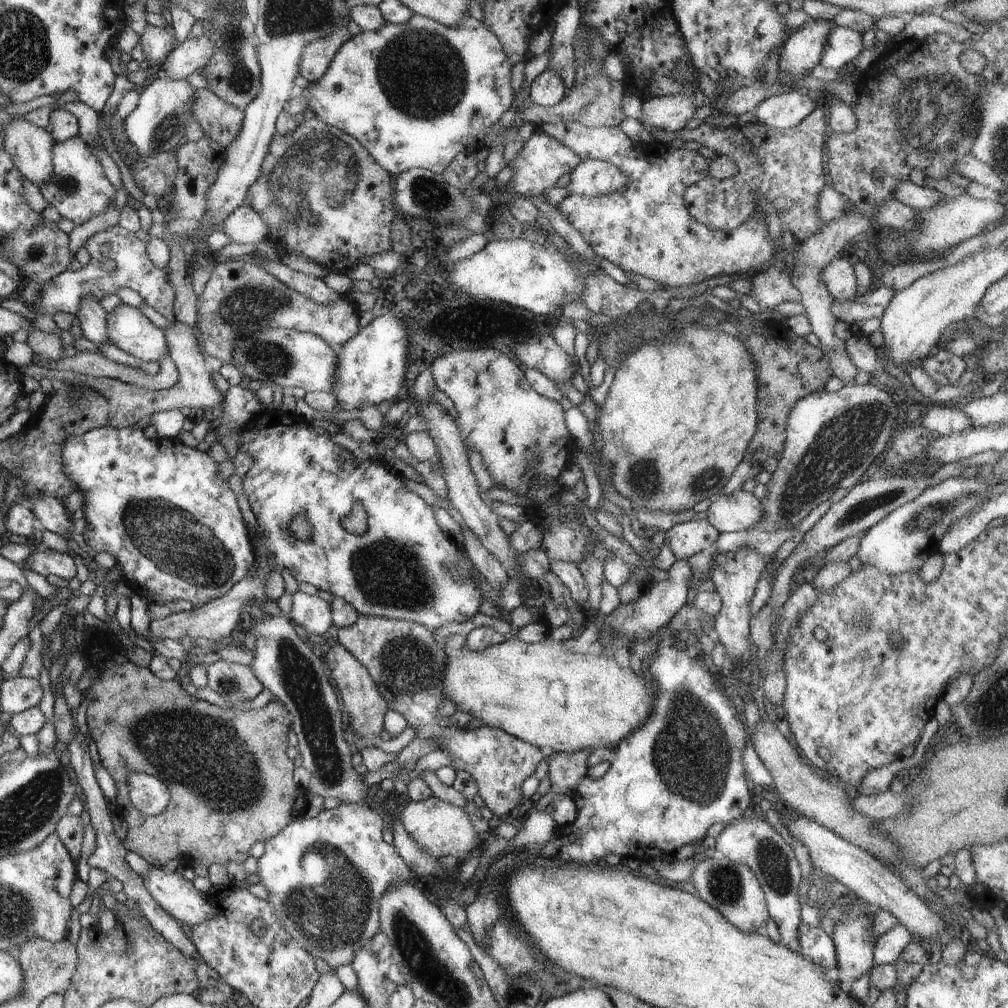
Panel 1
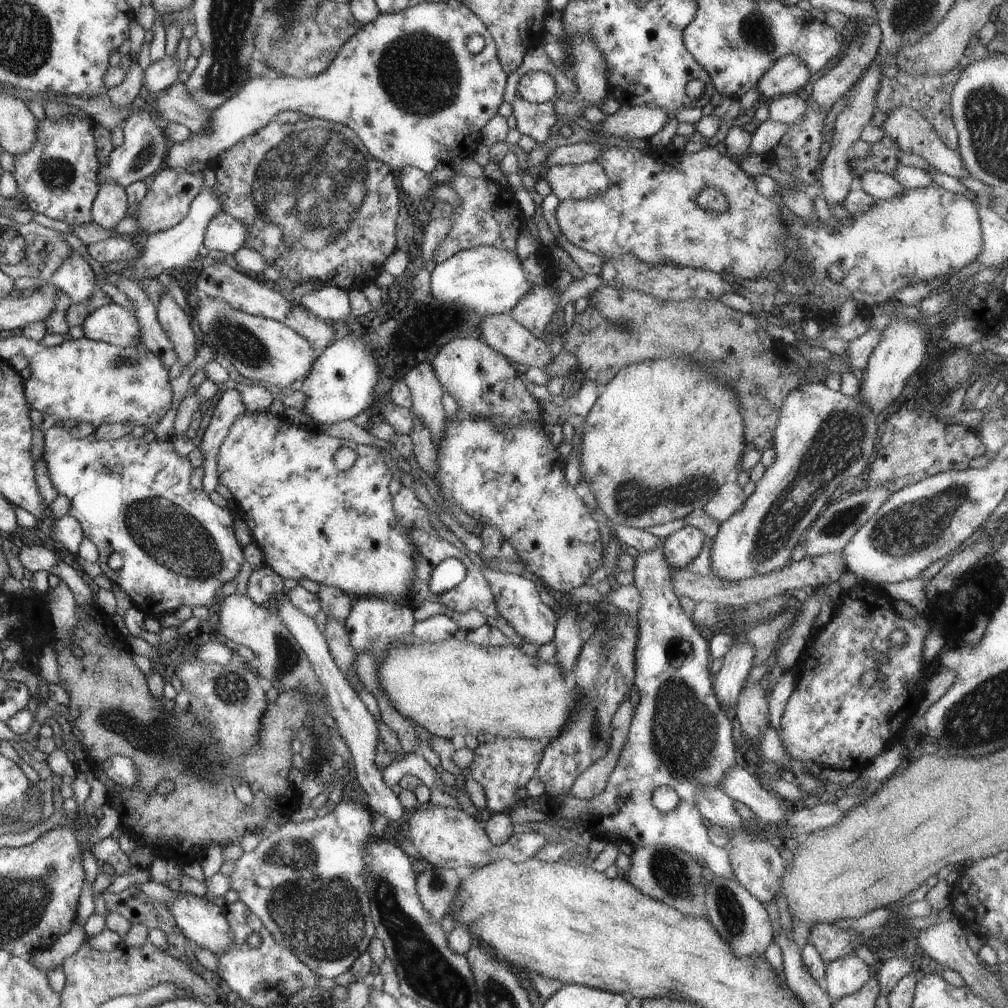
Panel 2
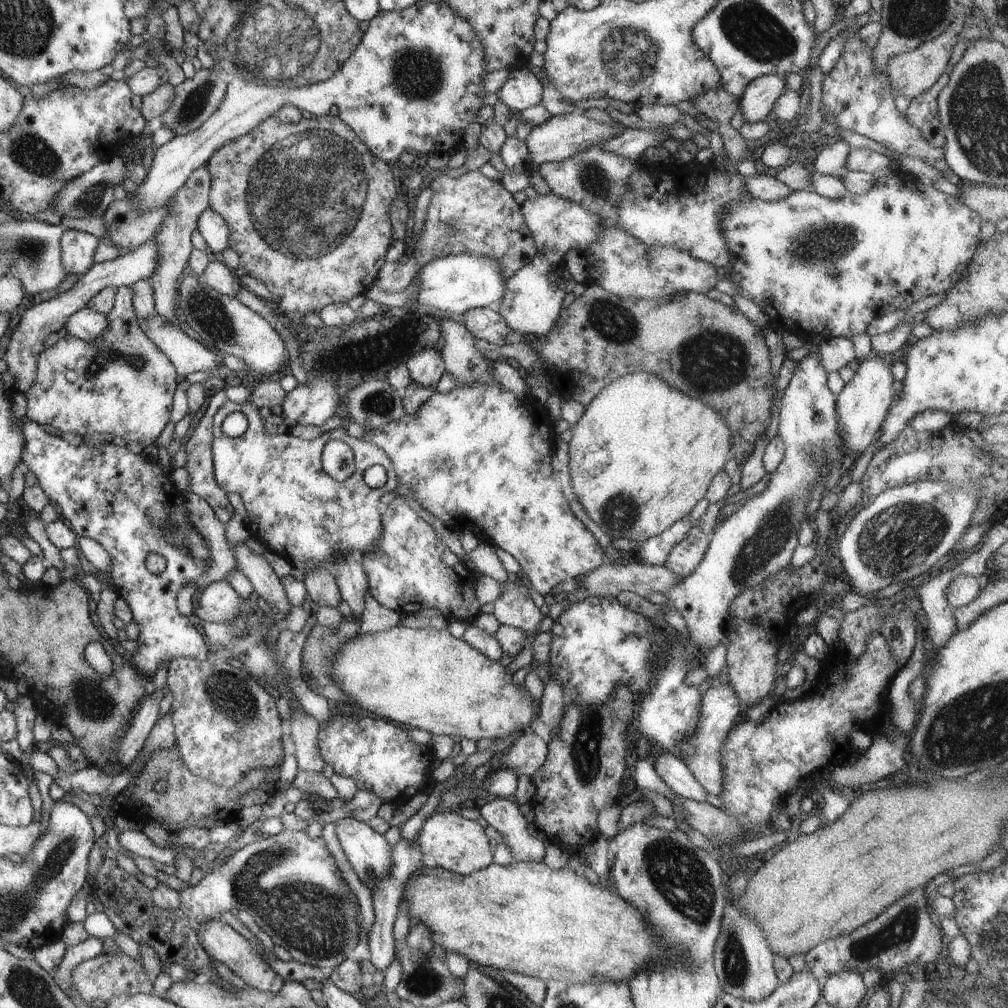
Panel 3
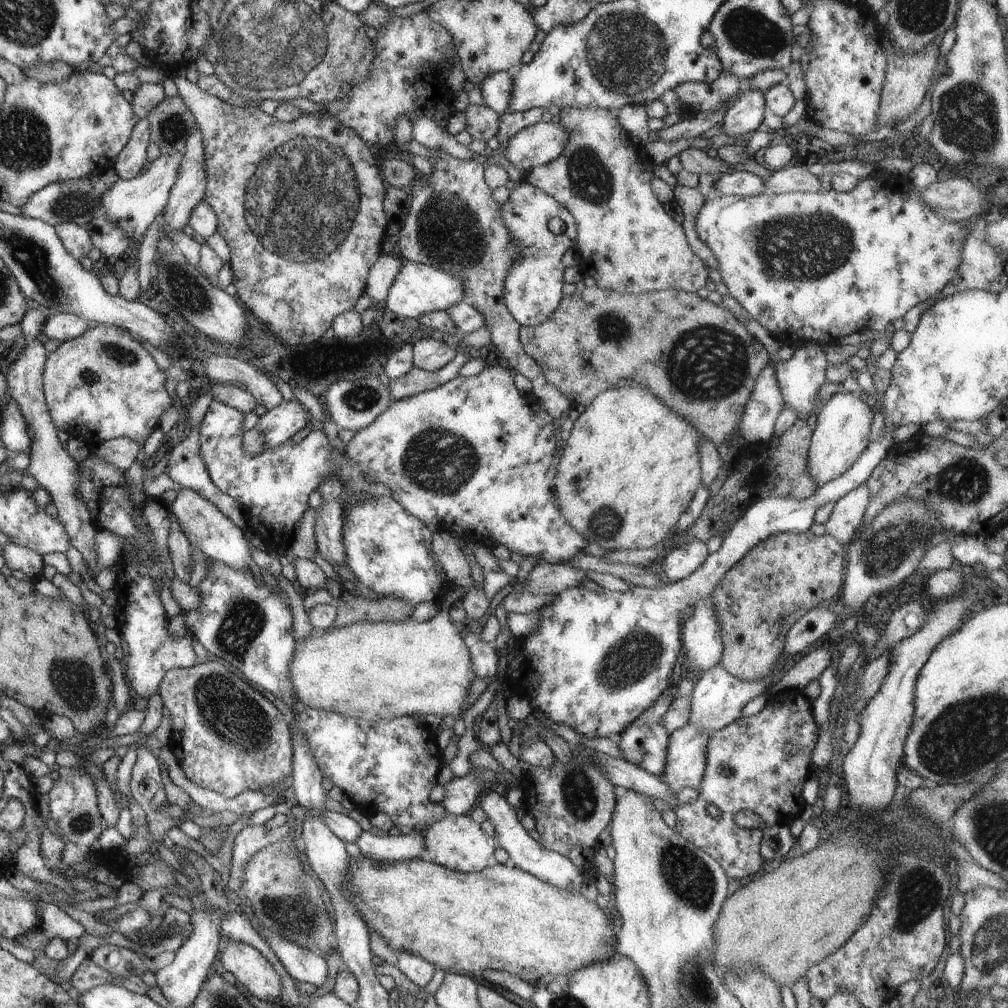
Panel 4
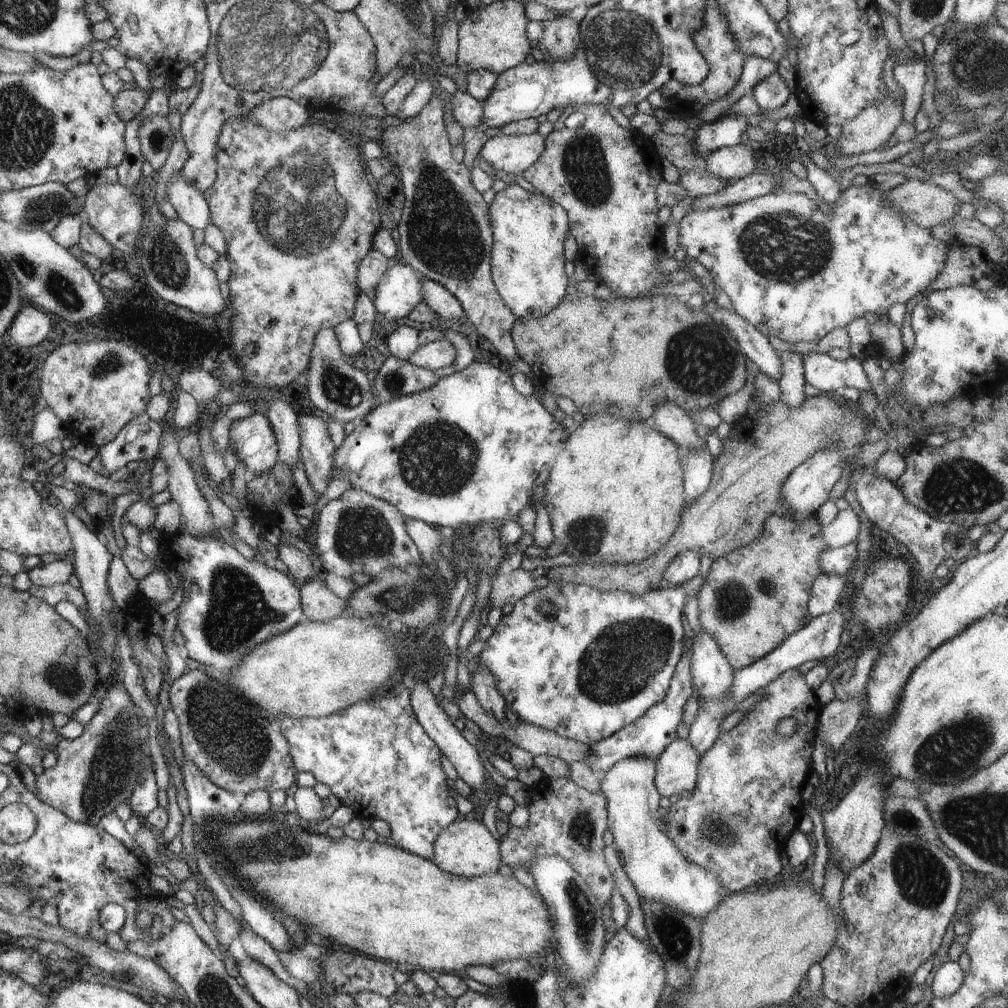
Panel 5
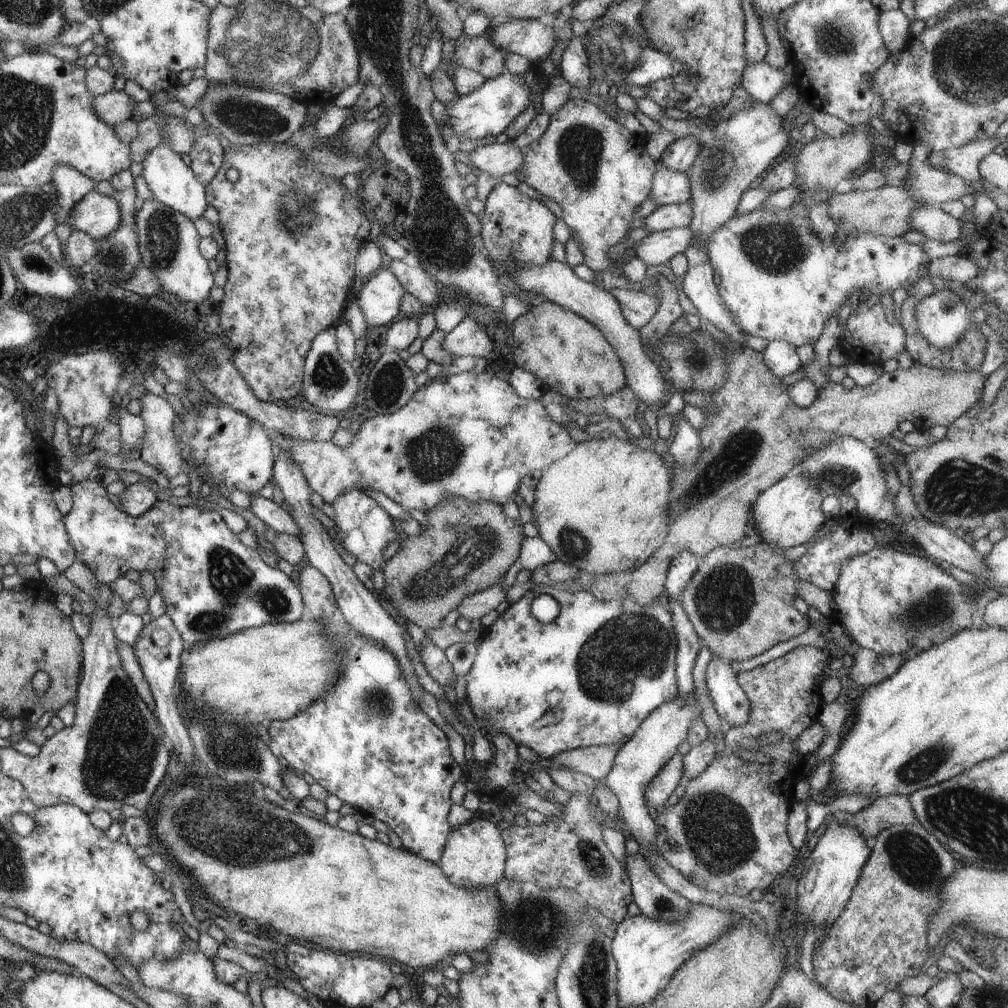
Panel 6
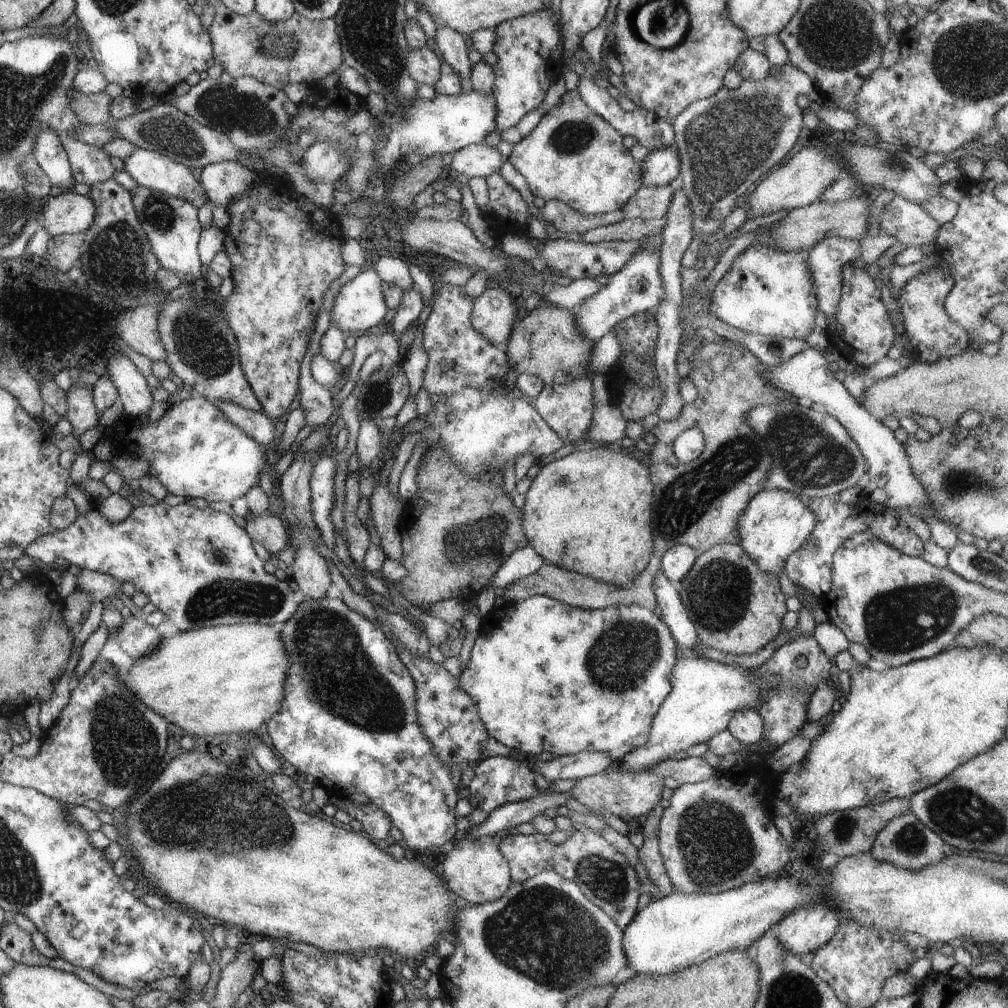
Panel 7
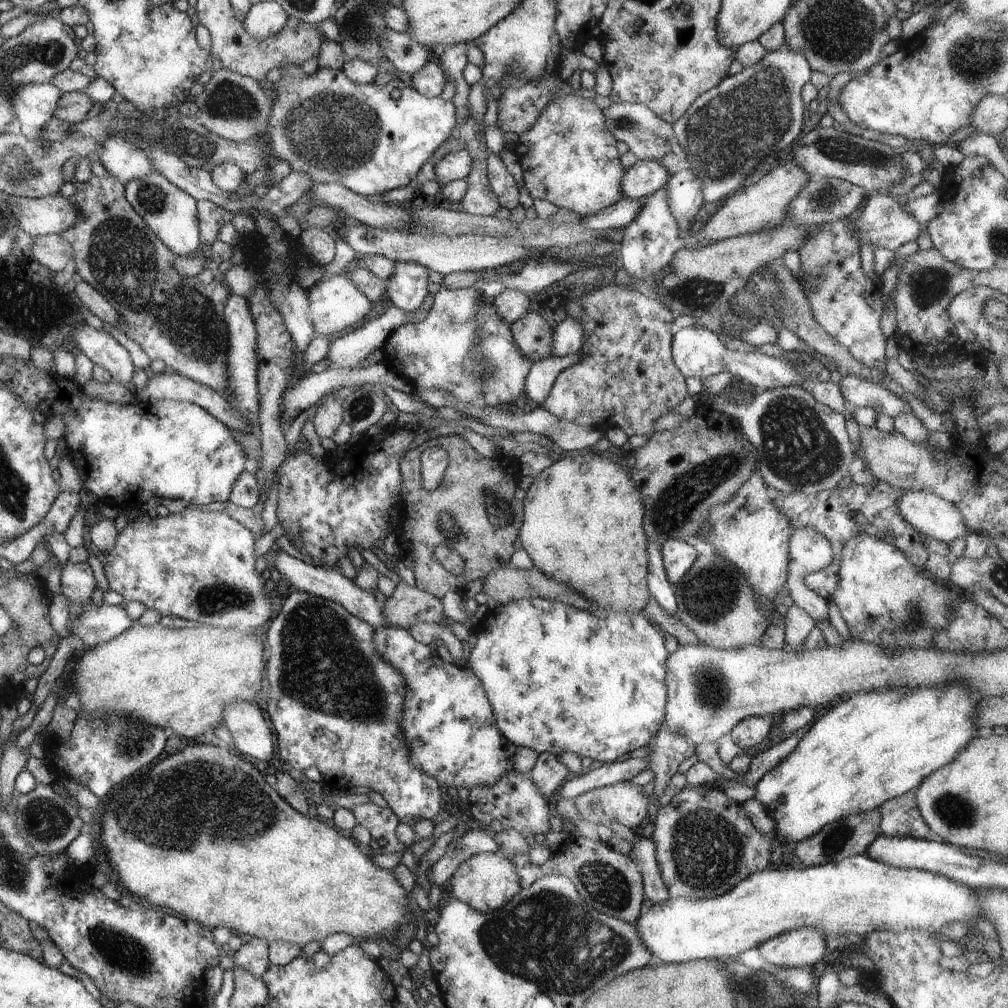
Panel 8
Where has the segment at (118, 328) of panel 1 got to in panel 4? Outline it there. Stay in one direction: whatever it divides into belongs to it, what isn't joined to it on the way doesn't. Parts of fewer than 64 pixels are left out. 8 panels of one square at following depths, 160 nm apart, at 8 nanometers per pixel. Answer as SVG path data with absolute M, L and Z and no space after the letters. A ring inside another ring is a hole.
M56 313L46 318L42 326L42 334L46 334L49 339L65 342L78 339L90 330L90 322L74 316L74 314Z

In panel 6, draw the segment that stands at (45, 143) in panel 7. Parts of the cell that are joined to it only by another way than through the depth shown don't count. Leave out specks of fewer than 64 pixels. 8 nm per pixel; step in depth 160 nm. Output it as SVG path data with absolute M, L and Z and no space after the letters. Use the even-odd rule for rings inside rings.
M59 164L54 167L51 181L56 188L56 196L59 207L55 214L57 224L69 224L72 207L87 192L94 190L94 183L91 178L80 174L73 166Z

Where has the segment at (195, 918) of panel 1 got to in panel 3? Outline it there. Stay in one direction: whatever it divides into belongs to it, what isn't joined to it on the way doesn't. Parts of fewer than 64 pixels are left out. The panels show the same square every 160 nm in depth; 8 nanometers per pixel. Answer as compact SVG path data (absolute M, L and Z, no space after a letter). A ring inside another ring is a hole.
M218 918L210 919L207 923L199 925L197 937L200 939L202 946L209 949L209 956L212 959L222 962L244 980L248 987L252 987L261 991L271 992L276 994L280 992L283 985L283 980L278 973L274 971L269 964L260 956L260 953L252 948L252 944L242 935L238 934L234 928L230 928L228 924L218 922Z

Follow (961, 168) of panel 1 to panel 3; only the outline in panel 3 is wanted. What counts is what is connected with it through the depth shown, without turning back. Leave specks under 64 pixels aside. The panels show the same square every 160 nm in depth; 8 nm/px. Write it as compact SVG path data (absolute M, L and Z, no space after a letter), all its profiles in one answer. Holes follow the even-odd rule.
M859 33L848 35L839 60L822 82L821 114L824 120L825 114L832 114L841 130L862 135L904 156L924 159L928 164L942 158L942 148L930 145L920 134L920 129L911 125L905 114L898 112L894 98L890 79L877 67L873 49L860 38Z

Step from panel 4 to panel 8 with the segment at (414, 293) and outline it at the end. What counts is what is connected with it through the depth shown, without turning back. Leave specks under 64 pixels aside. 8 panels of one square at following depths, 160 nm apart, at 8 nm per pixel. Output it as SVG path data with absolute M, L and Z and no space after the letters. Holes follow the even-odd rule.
M344 274L318 282L314 288L305 290L309 294L310 318L318 335L333 336L345 331L348 326L358 327L368 320L370 311L375 306L368 296Z

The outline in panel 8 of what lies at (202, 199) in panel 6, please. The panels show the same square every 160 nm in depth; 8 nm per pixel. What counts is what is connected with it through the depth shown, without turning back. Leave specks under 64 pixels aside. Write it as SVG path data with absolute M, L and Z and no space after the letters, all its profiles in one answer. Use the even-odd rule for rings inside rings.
M108 137L101 145L99 161L108 174L124 182L156 171L143 149L120 137Z

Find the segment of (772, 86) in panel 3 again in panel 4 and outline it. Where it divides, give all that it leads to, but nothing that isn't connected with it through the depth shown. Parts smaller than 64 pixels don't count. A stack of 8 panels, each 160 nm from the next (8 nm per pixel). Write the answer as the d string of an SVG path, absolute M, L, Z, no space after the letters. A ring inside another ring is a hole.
M762 90L741 91L735 102L726 110L722 130L727 136L742 136L763 129L766 111L766 96Z

